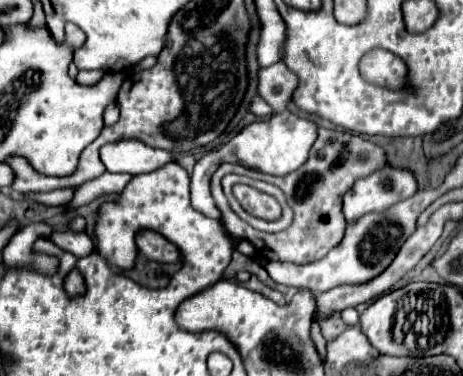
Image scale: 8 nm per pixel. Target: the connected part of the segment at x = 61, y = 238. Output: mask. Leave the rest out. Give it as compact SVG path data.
M65 230L65 232L53 232L51 234L51 240L59 246L59 248L63 248L63 250L67 250L67 252L71 252L71 254L75 254L77 258L83 258L83 256L87 256L89 252L91 252L91 240L89 240L89 236L85 234L85 232L69 232L69 230Z

